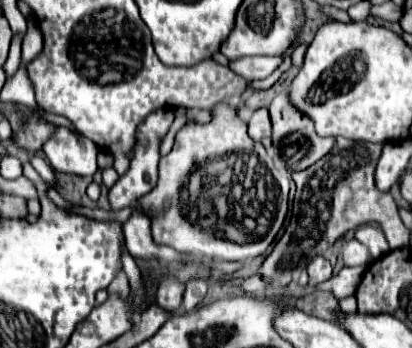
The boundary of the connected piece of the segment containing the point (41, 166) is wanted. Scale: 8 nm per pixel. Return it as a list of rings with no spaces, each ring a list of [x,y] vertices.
[[[36,155],[36,157],[32,157],[30,163],[32,163],[32,167],[38,171],[38,175],[40,175],[46,183],[54,183],[54,169],[52,169],[42,157]]]

